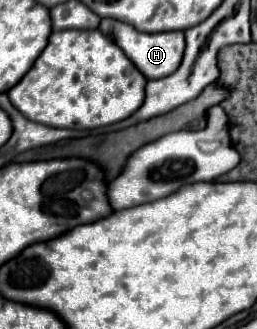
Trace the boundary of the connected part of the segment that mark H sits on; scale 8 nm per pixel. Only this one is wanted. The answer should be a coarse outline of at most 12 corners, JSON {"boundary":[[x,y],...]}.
{"boundary":[[103,19],[99,29],[115,39],[147,79],[179,67],[183,31],[143,33]]}

